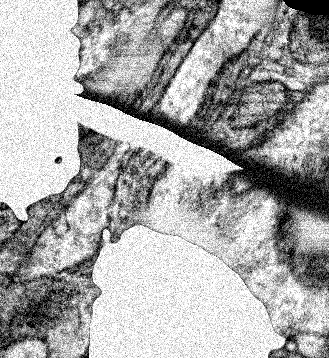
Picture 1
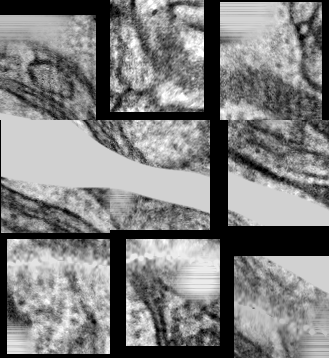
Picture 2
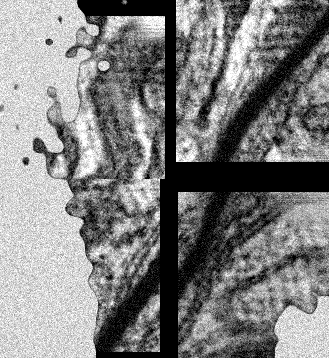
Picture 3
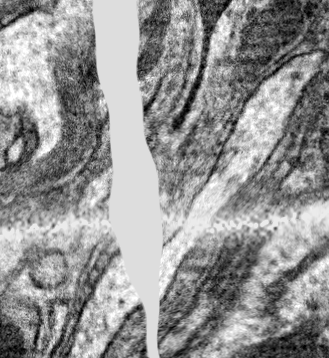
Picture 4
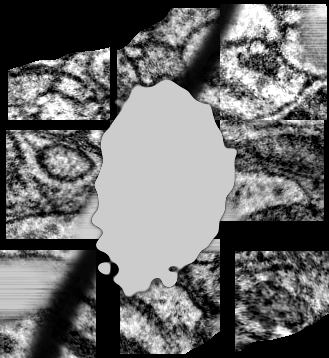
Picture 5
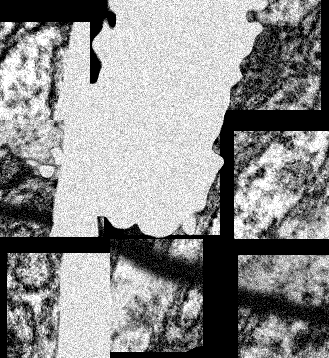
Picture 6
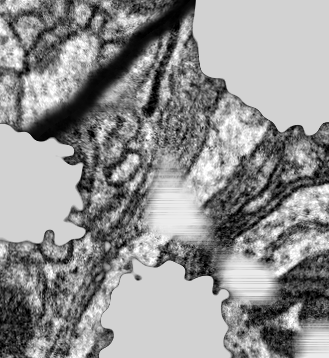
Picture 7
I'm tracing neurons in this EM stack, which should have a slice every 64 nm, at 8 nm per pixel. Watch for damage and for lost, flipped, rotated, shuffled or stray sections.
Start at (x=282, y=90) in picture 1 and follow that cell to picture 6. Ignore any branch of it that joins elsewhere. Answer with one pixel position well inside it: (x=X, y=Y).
(x=36, y=268)

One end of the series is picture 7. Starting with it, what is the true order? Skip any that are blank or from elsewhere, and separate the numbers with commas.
7, 6, 5, 4, 3, 2, 1

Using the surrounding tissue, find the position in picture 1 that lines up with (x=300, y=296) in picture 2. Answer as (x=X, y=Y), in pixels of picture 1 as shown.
(x=83, y=319)

